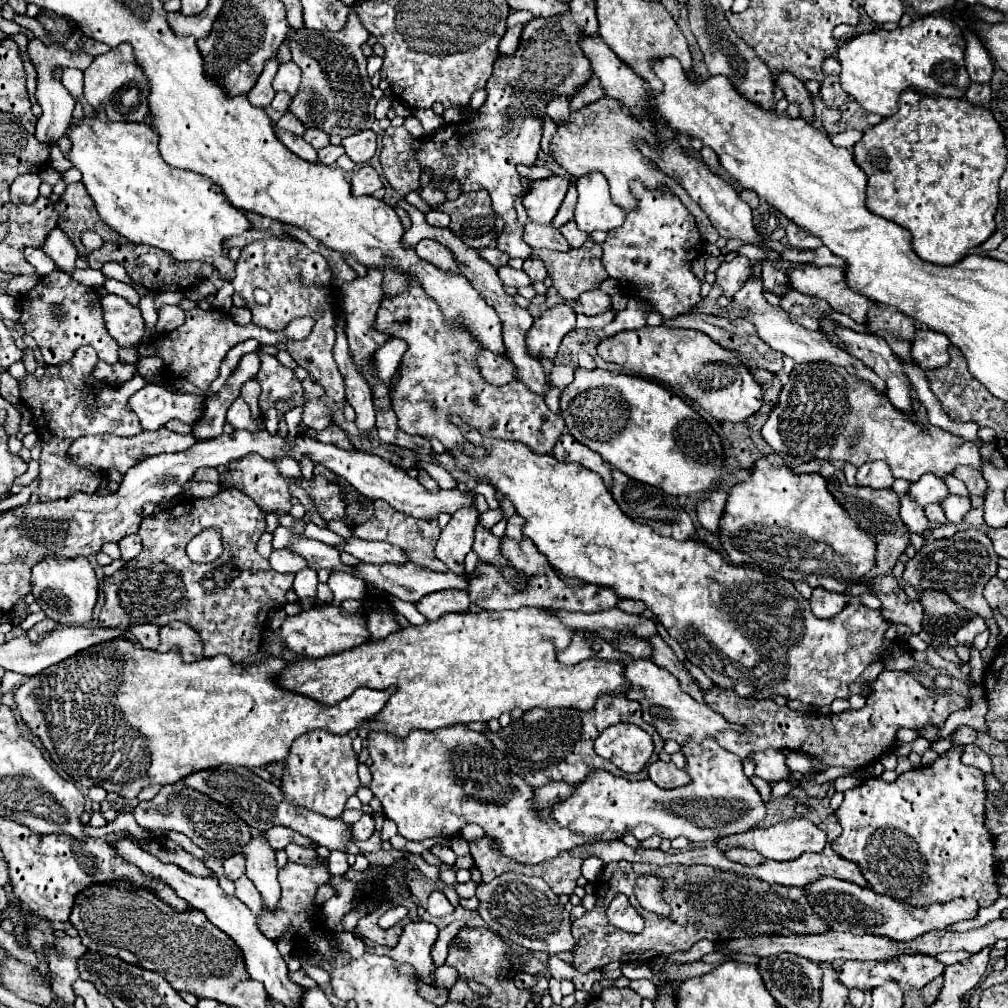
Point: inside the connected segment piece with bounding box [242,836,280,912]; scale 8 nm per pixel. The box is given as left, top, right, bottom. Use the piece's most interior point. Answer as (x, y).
(261, 868)

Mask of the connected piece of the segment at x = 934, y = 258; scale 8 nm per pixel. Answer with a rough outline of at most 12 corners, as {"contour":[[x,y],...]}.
{"contour":[[906,88],[854,160],[868,210],[954,264],[996,230],[1002,130]]}

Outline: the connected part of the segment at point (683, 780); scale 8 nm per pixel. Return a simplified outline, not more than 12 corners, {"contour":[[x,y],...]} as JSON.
{"contour":[[672,762],[650,764],[650,780],[662,788],[690,784],[690,776]]}

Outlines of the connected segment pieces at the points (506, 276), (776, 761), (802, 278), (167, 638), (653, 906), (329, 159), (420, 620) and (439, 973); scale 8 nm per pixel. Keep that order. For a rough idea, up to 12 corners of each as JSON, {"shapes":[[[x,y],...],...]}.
{"shapes":[[[500,266],[498,276],[506,286],[526,286],[530,278],[524,270]],[[784,750],[752,754],[768,784],[792,776]],[[798,264],[794,290],[866,322],[872,300],[848,288],[842,268]],[[184,622],[160,628],[160,652],[174,646],[186,662],[204,658],[202,638]],[[640,878],[636,898],[646,910],[668,916],[660,898],[662,882]],[[324,146],[318,150],[322,164],[334,164],[344,154],[342,146]],[[389,596],[398,613],[411,625],[421,625],[428,620],[414,603]],[[450,966],[436,968],[434,986],[450,988],[456,972]]]}

